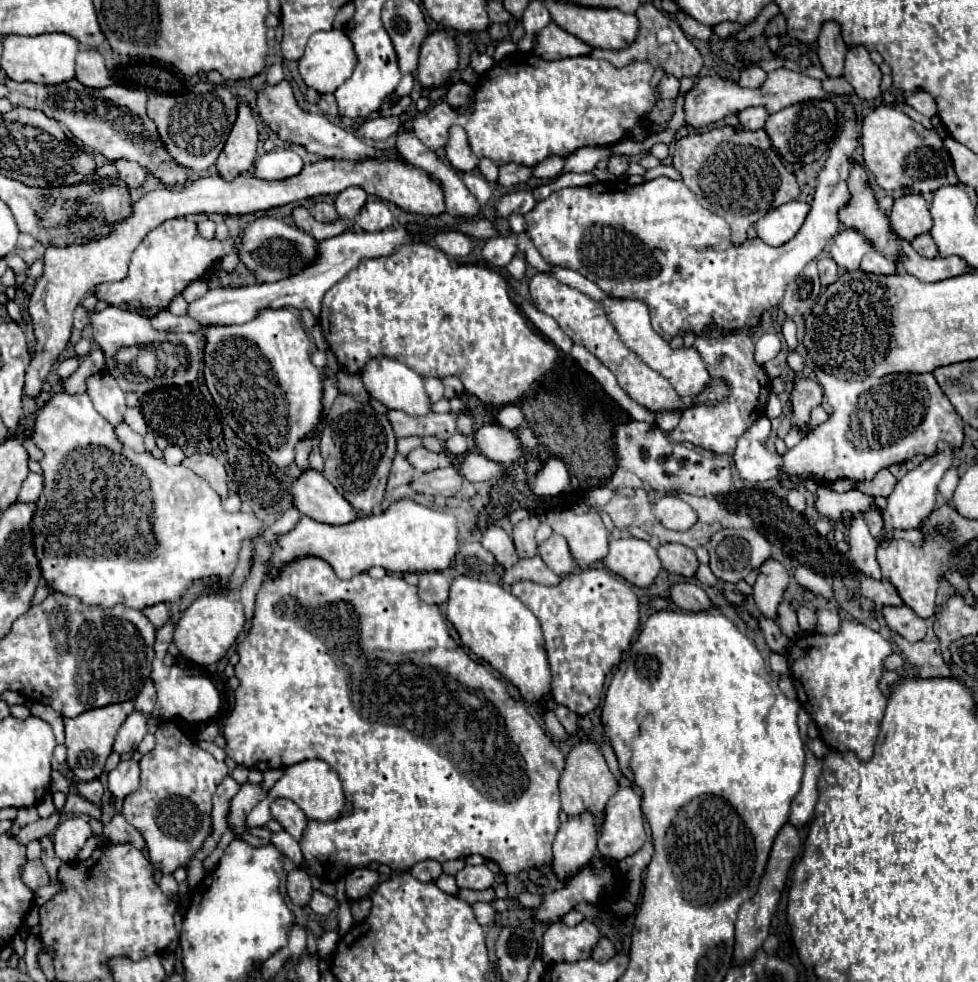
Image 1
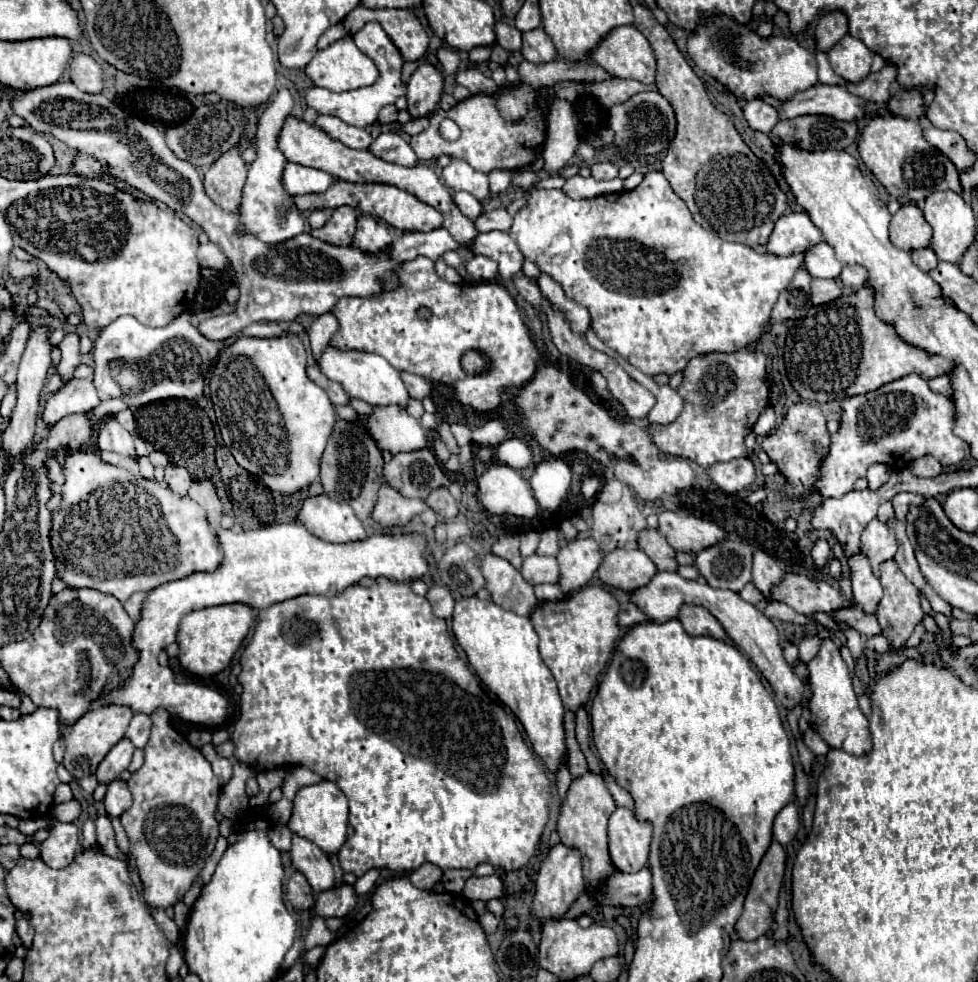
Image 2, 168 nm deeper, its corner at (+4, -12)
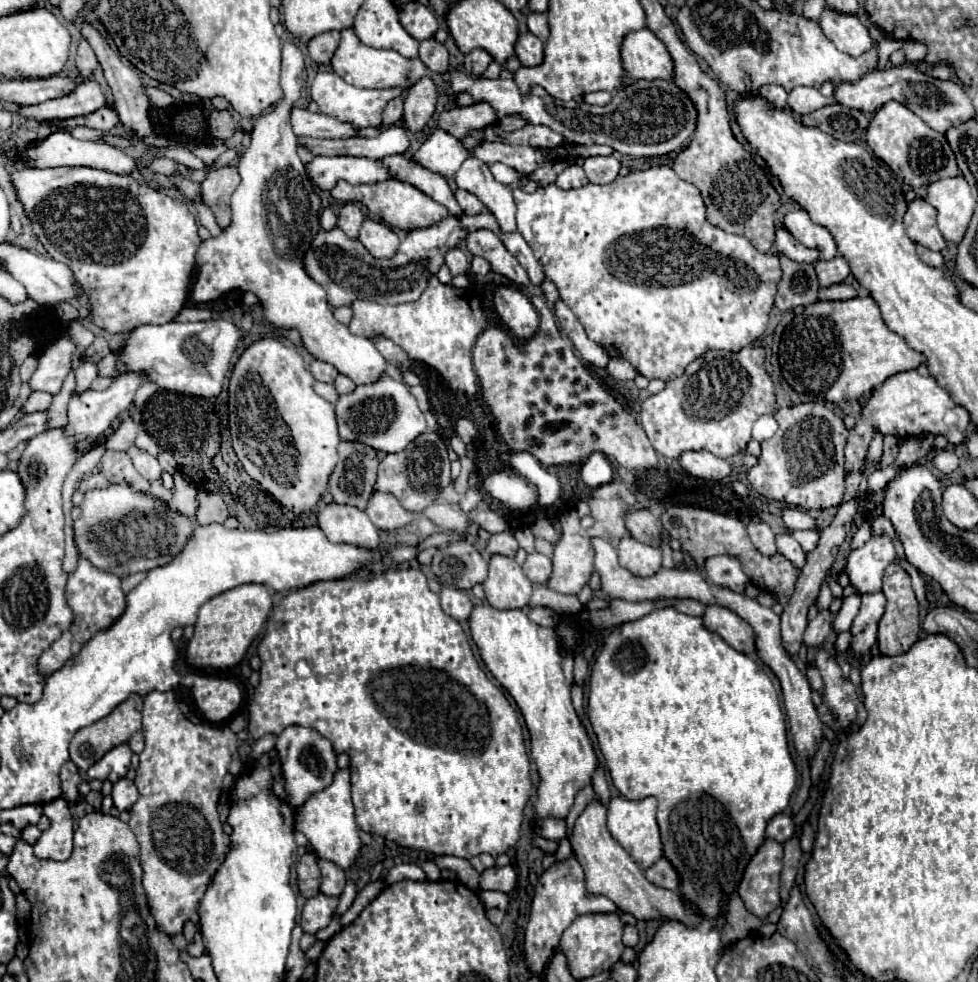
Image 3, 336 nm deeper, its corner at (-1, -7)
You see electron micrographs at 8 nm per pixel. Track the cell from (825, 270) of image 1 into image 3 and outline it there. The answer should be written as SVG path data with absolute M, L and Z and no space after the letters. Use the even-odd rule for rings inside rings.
M833 284L827 288L819 288L819 300L849 300L855 298L857 292L847 284Z

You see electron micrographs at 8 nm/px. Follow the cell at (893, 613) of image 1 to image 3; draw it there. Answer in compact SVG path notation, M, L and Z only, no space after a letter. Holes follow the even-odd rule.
M821 610L807 626L805 630L805 644L809 646L821 646L825 642L825 638L831 634L831 626L833 626L833 620L837 618L835 612L831 610Z

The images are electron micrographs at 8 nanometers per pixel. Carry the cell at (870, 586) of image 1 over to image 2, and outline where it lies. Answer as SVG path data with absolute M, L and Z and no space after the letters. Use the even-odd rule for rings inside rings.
M784 573L780 583L772 587L766 601L782 601L790 605L796 613L832 613L840 607L852 607L852 601L846 601L844 595L828 585L822 579L810 579L800 573Z

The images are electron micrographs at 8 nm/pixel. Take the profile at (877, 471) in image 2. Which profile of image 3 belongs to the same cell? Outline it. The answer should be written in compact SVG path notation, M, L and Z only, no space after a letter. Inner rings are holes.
M875 434L871 446L869 446L869 452L867 452L867 466L877 466L881 462L881 456L883 456L883 436L881 434Z

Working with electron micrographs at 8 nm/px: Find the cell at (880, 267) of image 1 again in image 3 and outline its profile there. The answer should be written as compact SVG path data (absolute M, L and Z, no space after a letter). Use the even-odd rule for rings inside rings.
M837 256L837 258L827 260L827 262L823 262L823 260L817 262L815 272L817 272L821 286L831 286L831 284L843 282L849 276L851 268L849 268L849 262L843 256Z

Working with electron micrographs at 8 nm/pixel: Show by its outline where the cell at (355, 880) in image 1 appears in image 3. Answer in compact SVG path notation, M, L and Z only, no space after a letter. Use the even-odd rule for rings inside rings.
M319 892L317 896L309 898L305 902L303 912L301 912L301 918L303 918L301 928L303 928L303 932L315 934L317 930L325 928L331 922L337 906L339 906L339 898L337 896L325 896L325 894Z

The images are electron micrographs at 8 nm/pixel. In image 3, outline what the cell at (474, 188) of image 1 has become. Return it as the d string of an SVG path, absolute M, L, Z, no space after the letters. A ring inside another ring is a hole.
M457 190L455 192L455 198L457 198L457 202L459 202L459 206L463 208L463 212L465 214L471 214L471 216L475 216L475 214L479 214L481 210L483 210L483 202L477 198L477 196L473 196L471 192L467 192L467 190Z

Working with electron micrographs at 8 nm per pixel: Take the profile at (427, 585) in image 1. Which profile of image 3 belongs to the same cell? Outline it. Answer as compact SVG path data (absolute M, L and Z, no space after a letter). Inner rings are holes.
M443 586L439 596L441 596L441 606L443 606L445 614L449 614L451 618L455 618L459 622L469 618L473 602L465 590L459 590L455 586Z

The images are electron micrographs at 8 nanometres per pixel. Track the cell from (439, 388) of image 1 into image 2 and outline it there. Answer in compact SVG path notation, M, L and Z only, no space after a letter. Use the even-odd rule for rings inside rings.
M400 371L400 377L402 377L402 381L404 381L404 385L406 385L408 393L410 393L410 397L424 399L426 395L430 395L430 385L422 377L406 373L406 371Z

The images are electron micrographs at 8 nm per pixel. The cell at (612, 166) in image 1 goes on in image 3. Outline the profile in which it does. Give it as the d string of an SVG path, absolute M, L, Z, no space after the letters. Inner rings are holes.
M595 156L595 158L585 158L583 168L591 184L609 184L617 178L621 164L617 156Z

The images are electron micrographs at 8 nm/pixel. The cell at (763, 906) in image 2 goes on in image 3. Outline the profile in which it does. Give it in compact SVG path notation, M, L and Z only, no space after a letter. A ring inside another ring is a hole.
M767 838L761 850L749 862L749 870L745 870L745 878L739 886L739 896L745 908L763 918L779 904L779 878L783 870L783 846Z

